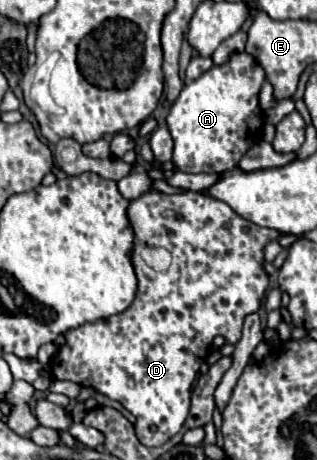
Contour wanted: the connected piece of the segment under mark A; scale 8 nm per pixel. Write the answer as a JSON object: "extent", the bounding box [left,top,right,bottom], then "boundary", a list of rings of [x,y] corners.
{"extent":[166,52,266,174],"boundary":[[[234,52],[234,54],[230,54],[228,62],[220,64],[220,66],[212,66],[200,78],[188,82],[182,88],[180,96],[176,98],[176,102],[172,104],[172,108],[166,116],[168,130],[174,138],[172,162],[180,172],[220,174],[220,172],[224,172],[224,168],[234,168],[240,162],[244,152],[256,142],[256,138],[262,132],[262,110],[258,106],[258,94],[260,94],[264,80],[266,80],[266,74],[254,56],[250,56],[246,52]]]}

